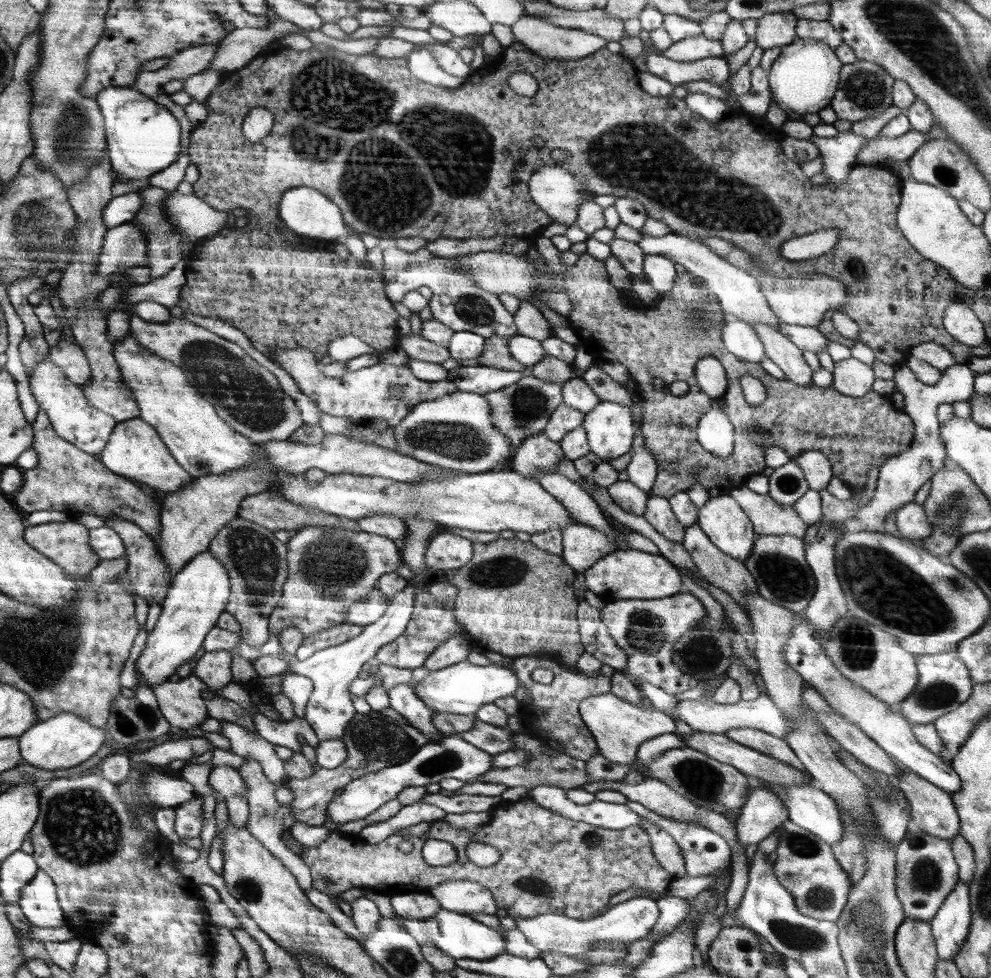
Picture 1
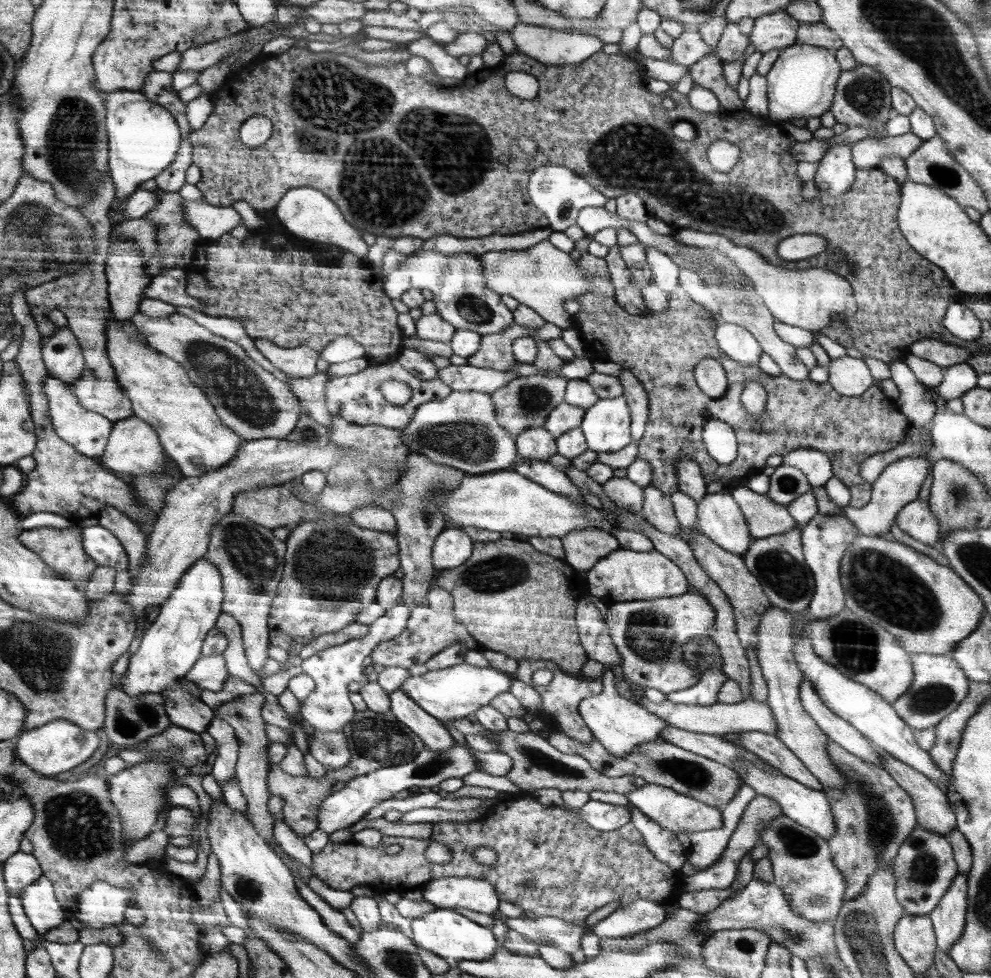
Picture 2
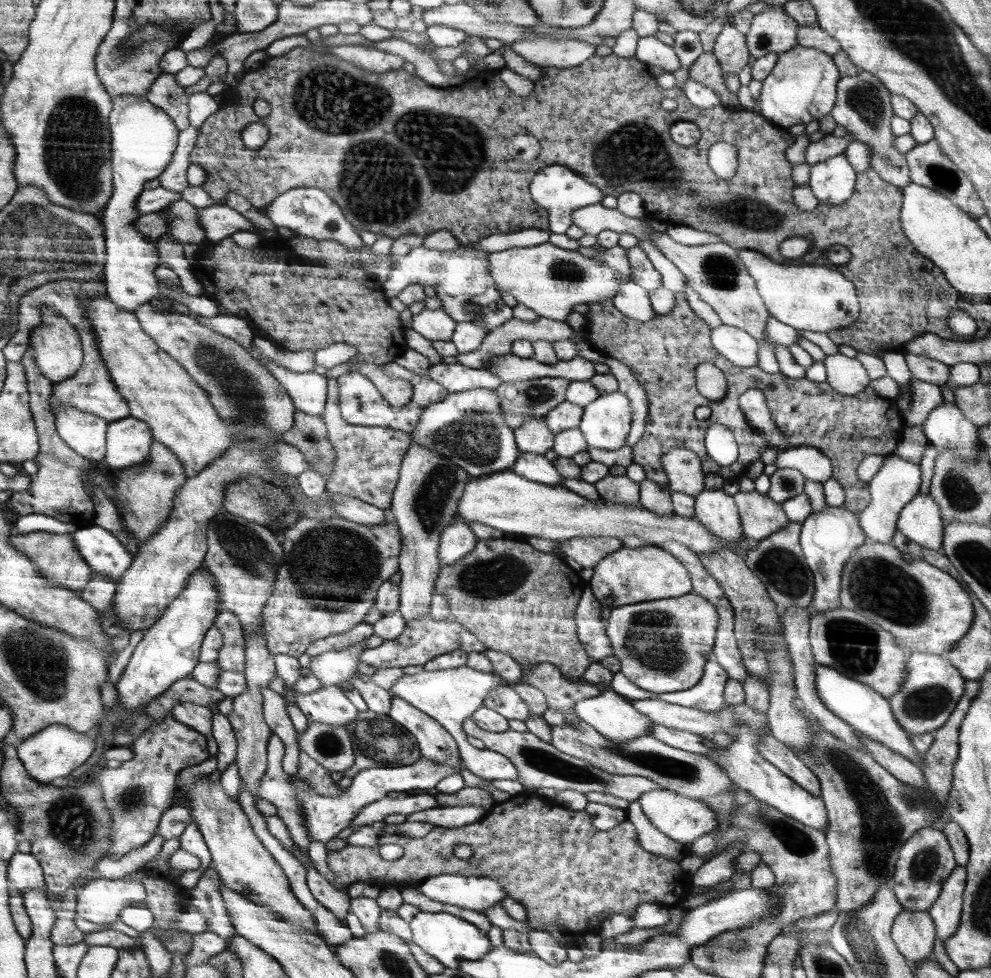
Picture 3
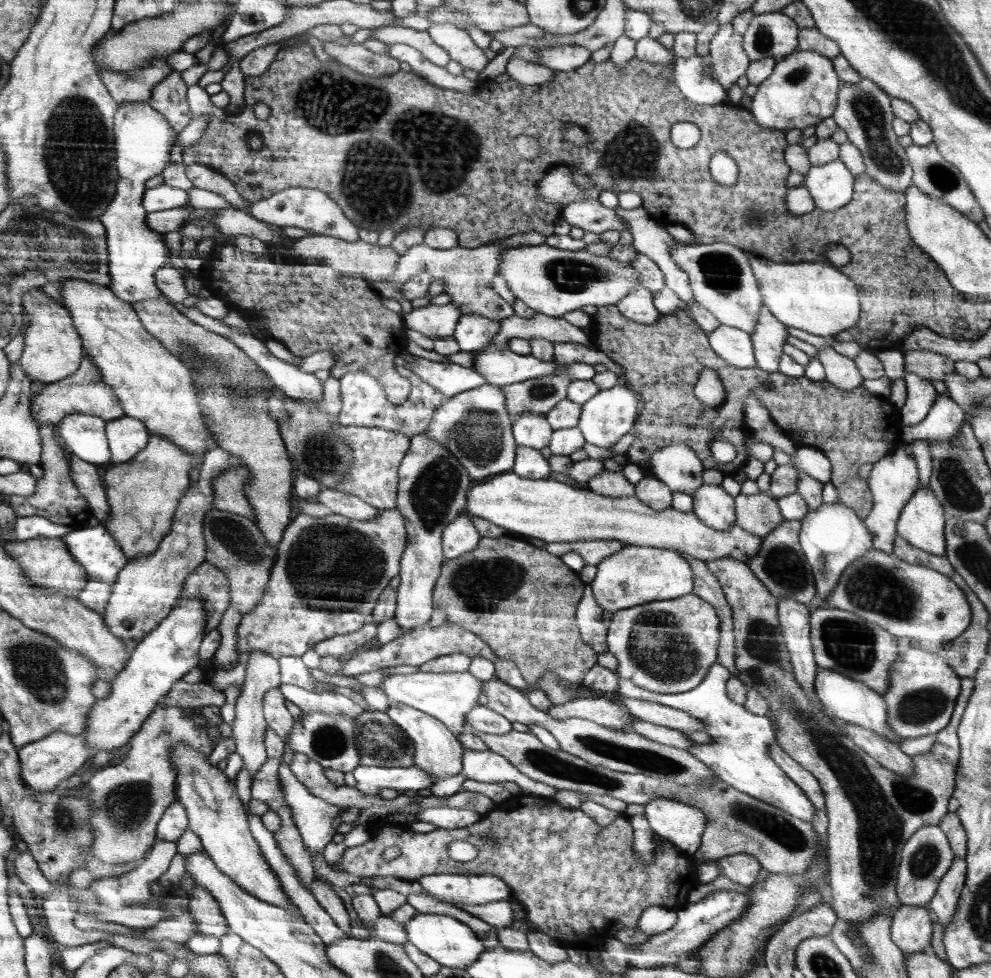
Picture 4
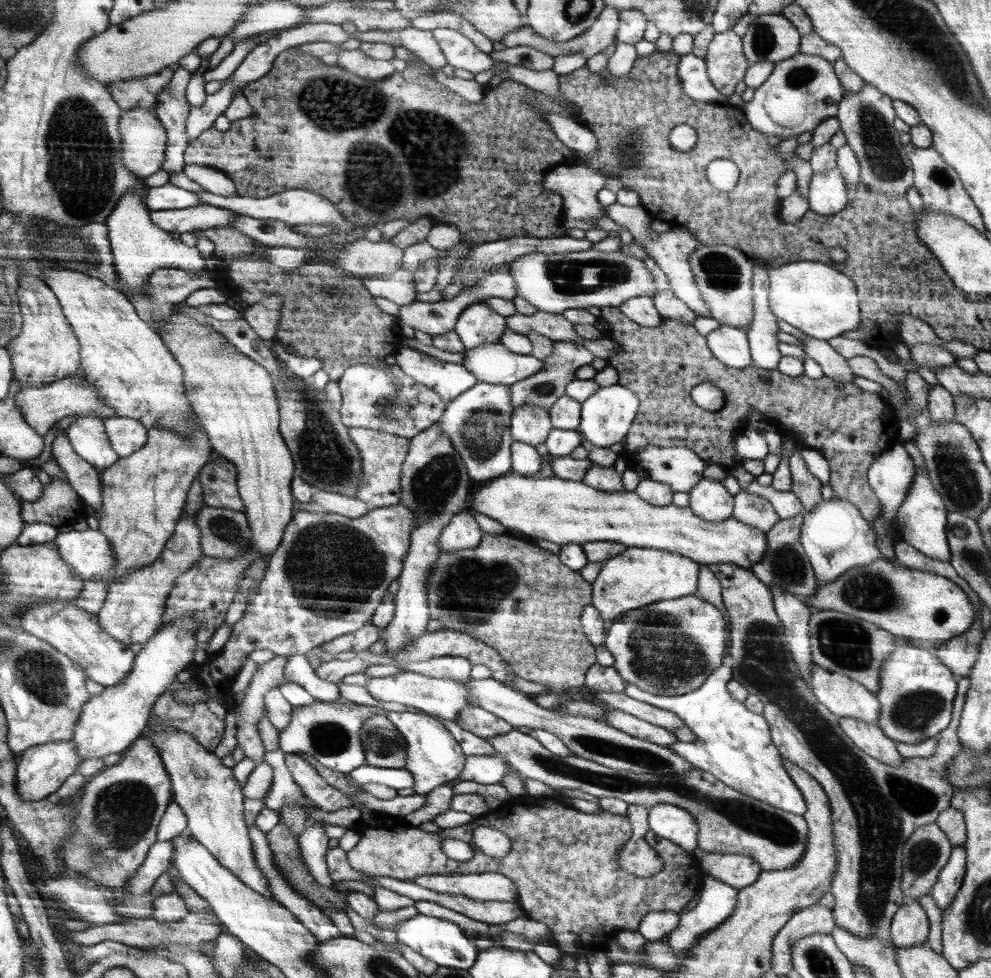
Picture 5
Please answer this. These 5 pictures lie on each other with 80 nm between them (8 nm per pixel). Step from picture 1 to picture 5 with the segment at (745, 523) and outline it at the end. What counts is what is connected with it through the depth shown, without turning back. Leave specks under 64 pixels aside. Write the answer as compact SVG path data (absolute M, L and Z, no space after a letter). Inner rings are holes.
M702 477L689 492L689 507L695 516L718 524L733 514L734 499L723 481Z

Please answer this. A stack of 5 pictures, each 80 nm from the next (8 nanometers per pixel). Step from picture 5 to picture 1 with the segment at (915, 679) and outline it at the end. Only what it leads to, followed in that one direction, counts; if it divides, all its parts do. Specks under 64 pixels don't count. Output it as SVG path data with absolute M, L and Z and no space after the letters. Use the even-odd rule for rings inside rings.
M956 651L916 655L918 680L914 690L897 705L911 724L930 724L940 716L956 710L972 692L969 670L958 659Z

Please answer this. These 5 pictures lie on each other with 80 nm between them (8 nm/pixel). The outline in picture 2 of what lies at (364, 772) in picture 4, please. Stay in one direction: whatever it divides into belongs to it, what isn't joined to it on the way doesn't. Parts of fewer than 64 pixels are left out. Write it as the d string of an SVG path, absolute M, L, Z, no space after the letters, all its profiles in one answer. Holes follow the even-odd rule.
M457 744L446 752L434 752L423 748L412 762L384 767L368 774L354 777L344 788L330 794L317 810L317 828L330 835L342 828L360 822L370 810L386 800L393 799L398 792L418 787L436 787L446 778L463 778L477 770L476 750L467 745Z

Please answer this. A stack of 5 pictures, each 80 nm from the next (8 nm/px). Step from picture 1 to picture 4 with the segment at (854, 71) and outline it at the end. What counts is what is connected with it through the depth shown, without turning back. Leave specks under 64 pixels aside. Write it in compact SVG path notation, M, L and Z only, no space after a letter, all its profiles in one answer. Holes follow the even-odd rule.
M868 78L858 83L844 83L840 86L834 115L831 117L847 134L847 140L862 155L864 174L876 183L890 190L904 192L912 185L912 168L907 154L898 142L899 136L893 131L895 115L891 109L891 97Z

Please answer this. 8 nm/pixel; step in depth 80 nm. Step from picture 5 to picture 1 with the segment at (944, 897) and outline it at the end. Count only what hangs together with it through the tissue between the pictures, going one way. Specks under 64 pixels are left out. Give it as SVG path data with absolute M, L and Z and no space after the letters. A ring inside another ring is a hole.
M958 881L929 923L937 955L942 960L952 961L964 944L971 925L969 886Z

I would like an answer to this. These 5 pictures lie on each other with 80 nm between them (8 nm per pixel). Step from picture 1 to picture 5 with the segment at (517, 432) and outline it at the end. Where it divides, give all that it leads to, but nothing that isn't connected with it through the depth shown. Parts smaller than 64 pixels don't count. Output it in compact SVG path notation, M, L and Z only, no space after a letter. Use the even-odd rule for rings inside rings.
M553 341L553 351L548 358L543 360L543 368L536 371L536 374L517 380L509 385L511 403L514 410L523 404L531 404L549 410L561 396L565 395L566 387L577 378L577 371L581 366L593 362L594 356L585 346L574 341Z

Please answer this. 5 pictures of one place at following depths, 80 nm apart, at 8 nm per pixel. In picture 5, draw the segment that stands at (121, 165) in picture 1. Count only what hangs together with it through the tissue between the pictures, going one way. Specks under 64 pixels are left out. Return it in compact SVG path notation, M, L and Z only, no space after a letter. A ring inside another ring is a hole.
M132 109L120 113L118 131L123 140L123 165L130 170L138 180L145 180L149 176L162 170L165 162L165 150L167 143L166 129L158 121L155 112L146 109ZM135 190L125 192L113 214L106 219L109 239L114 256L114 266L123 284L122 294L142 294L149 283L149 276L161 268L181 268L189 271L205 270L205 258L196 247L189 247L180 238L176 239L167 230L162 230L150 220L151 211L144 198Z

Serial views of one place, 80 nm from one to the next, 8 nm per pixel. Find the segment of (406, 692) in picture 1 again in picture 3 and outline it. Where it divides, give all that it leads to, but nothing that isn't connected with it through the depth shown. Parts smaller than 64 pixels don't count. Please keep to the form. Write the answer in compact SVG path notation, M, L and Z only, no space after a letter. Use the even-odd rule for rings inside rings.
M394 696L391 702L390 710L387 712L390 718L393 718L398 724L408 729L408 732L416 739L419 746L421 758L427 758L432 762L443 764L444 766L451 766L454 771L460 773L464 778L465 787L479 787L485 783L491 783L494 788L504 790L512 796L522 795L525 790L523 784L516 780L486 780L472 774L470 770L462 768L463 762L460 760L460 748L458 748L457 740L454 736L444 727L444 725L437 721L434 717L431 717L429 713L422 712L421 709L416 708L413 704L406 702L403 698Z

